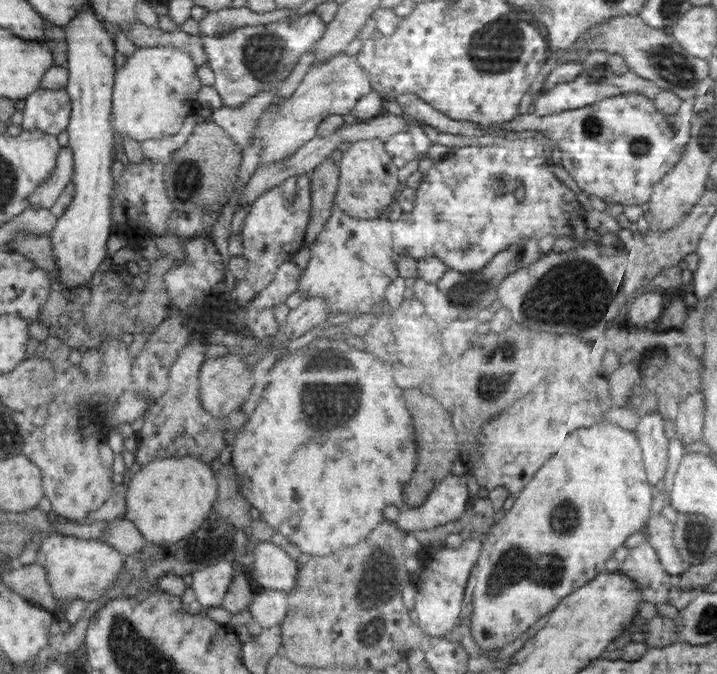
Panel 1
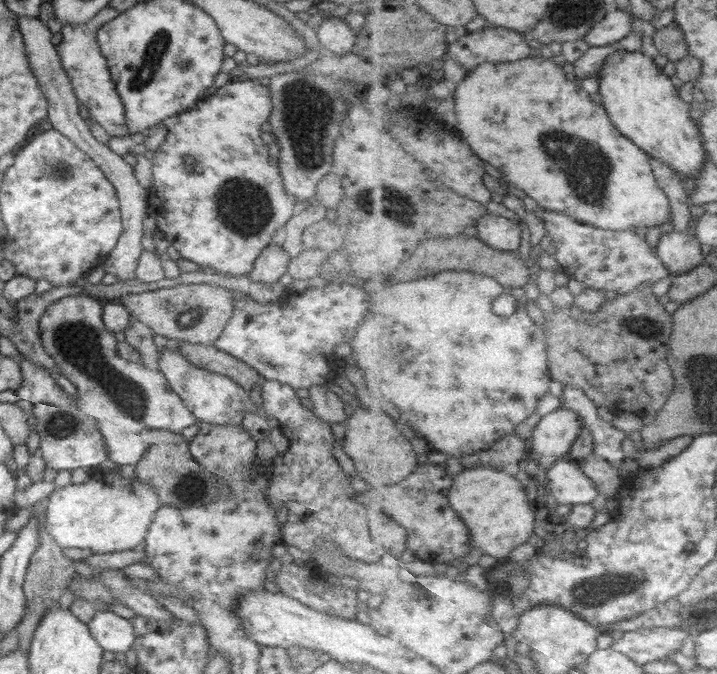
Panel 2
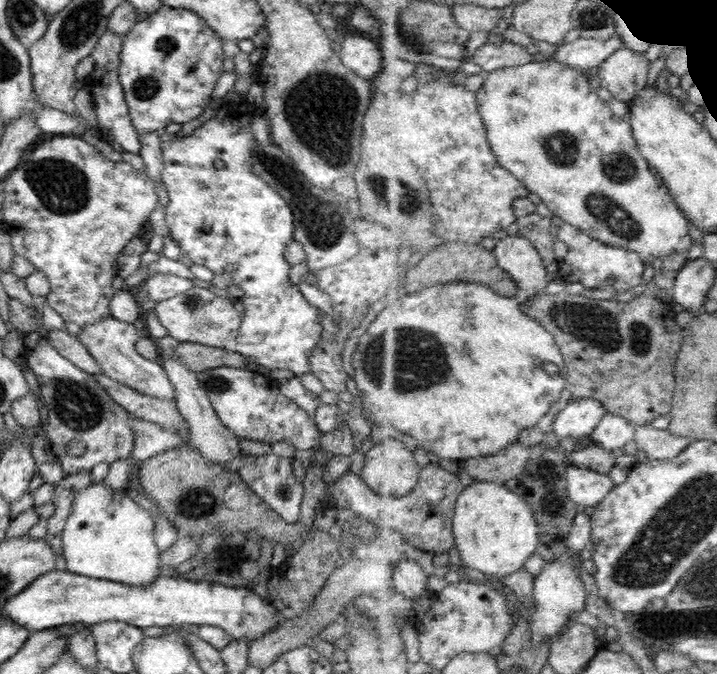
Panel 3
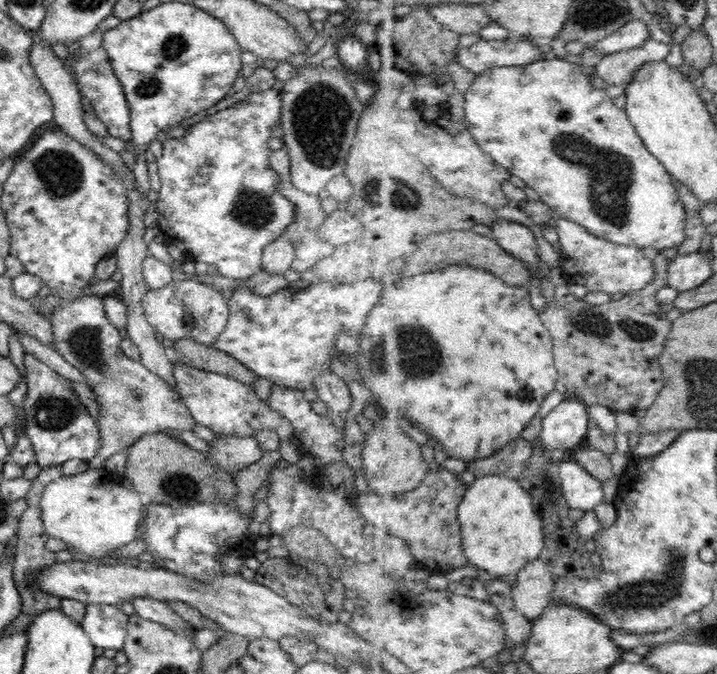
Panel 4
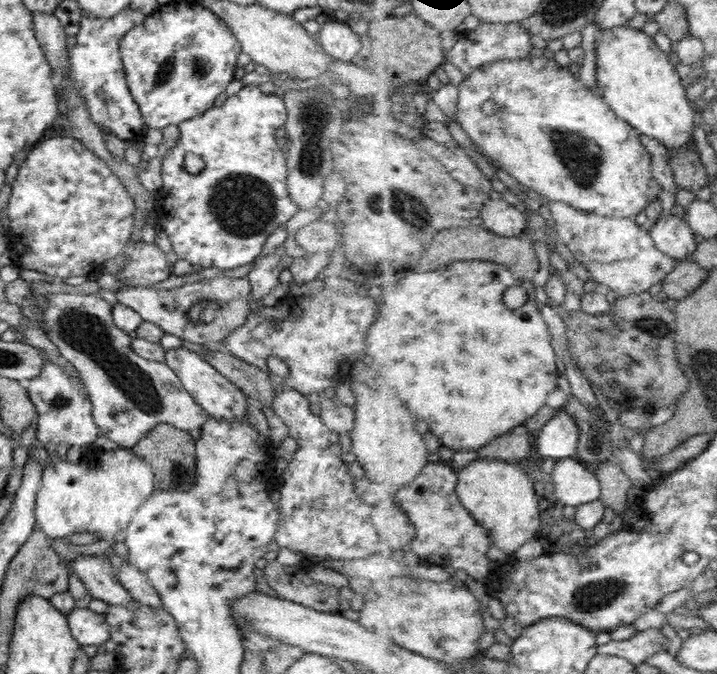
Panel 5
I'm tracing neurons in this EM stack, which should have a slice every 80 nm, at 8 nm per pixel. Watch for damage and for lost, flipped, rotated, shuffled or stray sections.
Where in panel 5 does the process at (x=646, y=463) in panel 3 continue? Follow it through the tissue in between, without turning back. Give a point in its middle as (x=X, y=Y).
(x=633, y=569)

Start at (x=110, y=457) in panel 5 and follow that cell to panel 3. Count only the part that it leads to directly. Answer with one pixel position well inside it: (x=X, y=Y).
(x=104, y=535)

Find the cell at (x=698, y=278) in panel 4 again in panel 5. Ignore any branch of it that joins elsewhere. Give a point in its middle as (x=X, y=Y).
(x=672, y=235)

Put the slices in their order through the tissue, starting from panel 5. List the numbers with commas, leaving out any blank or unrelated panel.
5, 2, 4, 1, 3

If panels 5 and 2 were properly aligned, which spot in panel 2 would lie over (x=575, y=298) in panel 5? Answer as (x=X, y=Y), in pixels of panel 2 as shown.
(x=569, y=304)

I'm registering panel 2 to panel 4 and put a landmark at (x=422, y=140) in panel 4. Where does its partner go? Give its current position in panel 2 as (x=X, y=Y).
(x=414, y=138)

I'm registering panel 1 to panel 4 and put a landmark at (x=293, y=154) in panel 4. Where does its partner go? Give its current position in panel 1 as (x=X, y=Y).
(x=532, y=270)

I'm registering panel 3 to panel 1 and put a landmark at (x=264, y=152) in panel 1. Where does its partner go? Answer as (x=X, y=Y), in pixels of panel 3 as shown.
(x=172, y=412)

